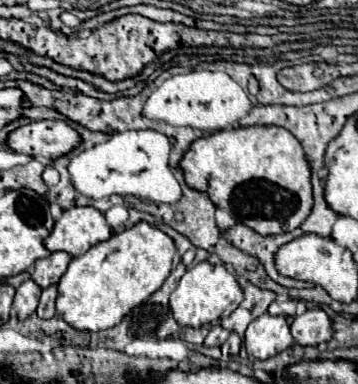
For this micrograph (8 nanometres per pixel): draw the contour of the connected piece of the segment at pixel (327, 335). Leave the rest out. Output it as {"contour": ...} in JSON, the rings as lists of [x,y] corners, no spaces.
{"contour":[[[309,309],[303,315],[295,317],[291,323],[291,335],[303,347],[327,343],[333,337],[331,319],[323,309]]]}

